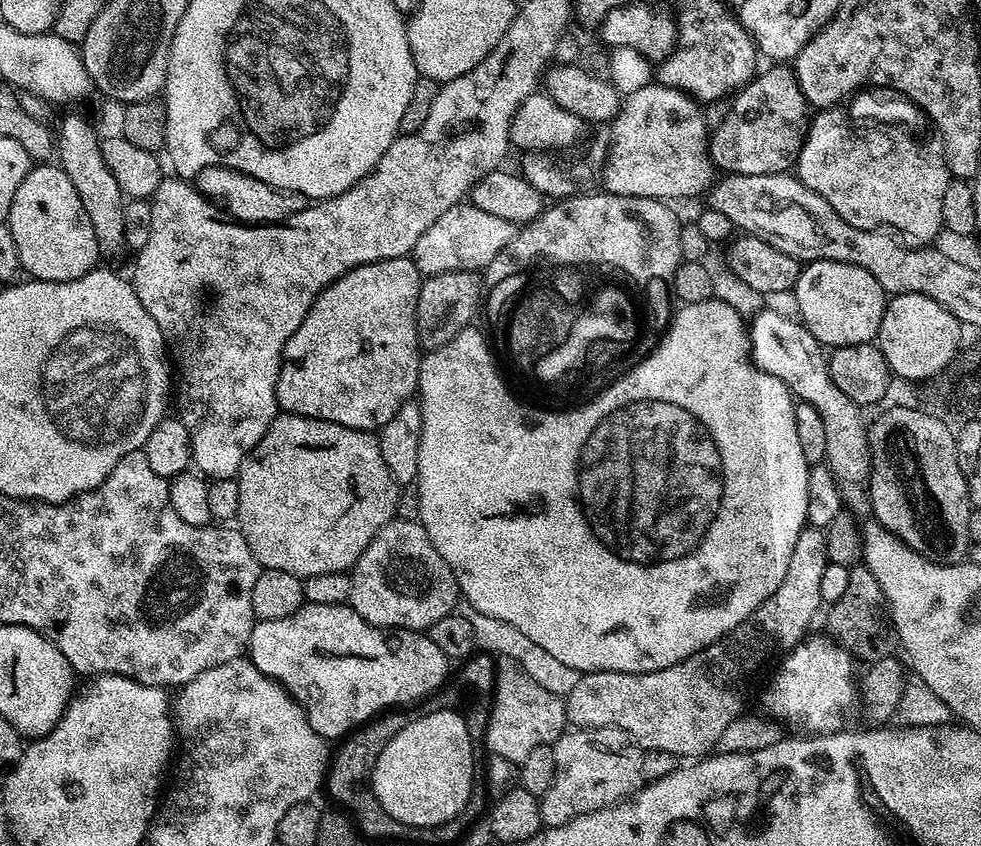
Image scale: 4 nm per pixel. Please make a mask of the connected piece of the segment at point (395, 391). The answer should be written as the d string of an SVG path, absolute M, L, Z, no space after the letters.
M399 256L389 260L379 260L373 264L363 264L357 268L351 268L345 276L338 277L328 287L322 289L318 298L312 302L312 308L308 317L294 330L294 334L284 343L283 360L280 366L280 377L276 383L276 403L285 413L293 416L309 416L315 420L329 420L335 424L362 428L365 430L380 430L393 423L396 411L408 400L408 395L417 391L420 382L420 362L422 359L422 345L419 336L416 335L416 303L422 283L419 275L412 276L413 269L407 268L410 264L408 256Z

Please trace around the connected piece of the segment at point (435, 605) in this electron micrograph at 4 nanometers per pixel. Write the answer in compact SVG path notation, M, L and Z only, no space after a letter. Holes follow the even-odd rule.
M393 518L366 546L362 559L353 564L350 569L352 578L352 598L350 607L376 628L385 630L426 630L438 618L446 618L457 611L461 599L460 588L456 585L456 576L452 568L438 554L438 550L430 542L424 525L415 520ZM385 572L388 577L380 580Z

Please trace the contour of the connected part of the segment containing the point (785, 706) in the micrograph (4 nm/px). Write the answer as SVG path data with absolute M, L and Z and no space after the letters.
M809 635L795 648L787 653L780 661L780 669L772 676L768 689L764 692L764 708L773 721L783 722L785 725L797 724L808 734L827 734L839 732L845 727L844 719L848 711L858 704L858 680L852 677L853 653L844 644L837 642L831 635Z

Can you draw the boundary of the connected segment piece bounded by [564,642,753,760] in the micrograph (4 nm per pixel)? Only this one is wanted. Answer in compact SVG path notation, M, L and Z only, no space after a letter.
M724 642L711 644L674 666L636 675L618 671L583 673L578 684L565 697L565 719L576 728L621 729L646 750L660 749L685 760L707 757L717 747L724 730L739 717L744 682L753 673L751 668L728 668L728 656L724 656L724 651Z

